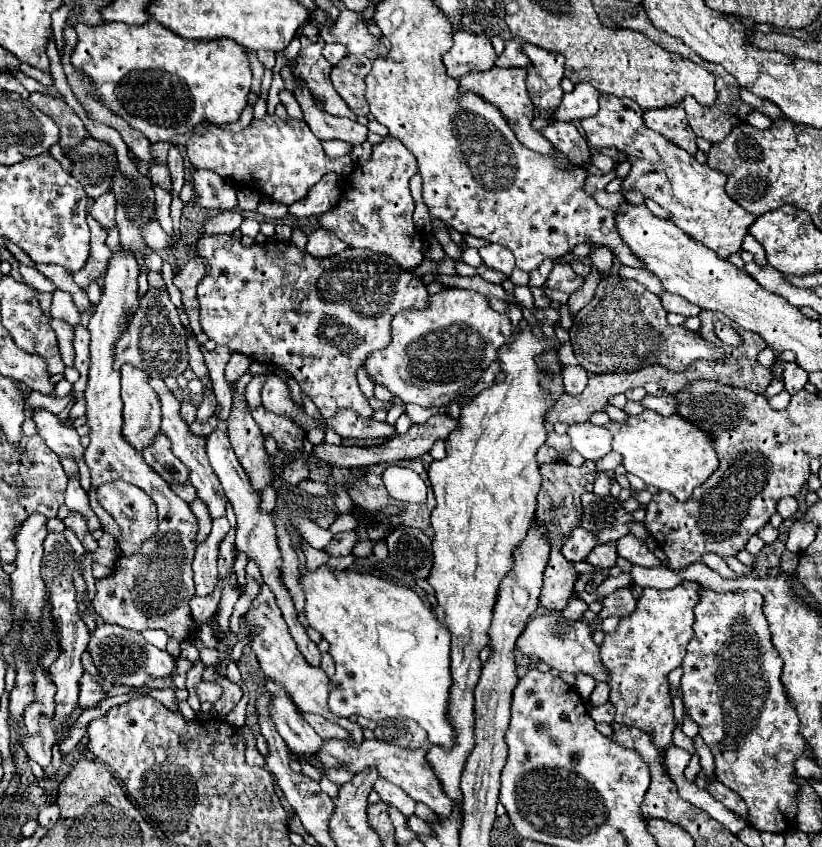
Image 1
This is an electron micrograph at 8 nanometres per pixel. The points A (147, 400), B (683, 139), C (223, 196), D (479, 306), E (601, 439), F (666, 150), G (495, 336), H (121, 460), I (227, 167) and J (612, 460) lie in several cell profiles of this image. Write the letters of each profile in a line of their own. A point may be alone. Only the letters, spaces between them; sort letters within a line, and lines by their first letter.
A
B
C
D G
E
F
H
I
J

